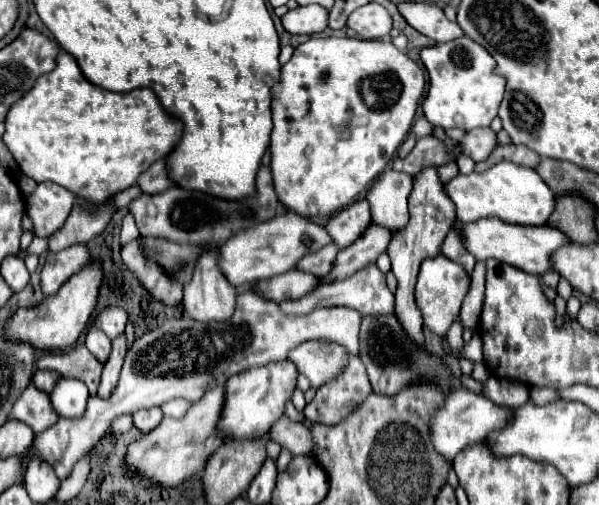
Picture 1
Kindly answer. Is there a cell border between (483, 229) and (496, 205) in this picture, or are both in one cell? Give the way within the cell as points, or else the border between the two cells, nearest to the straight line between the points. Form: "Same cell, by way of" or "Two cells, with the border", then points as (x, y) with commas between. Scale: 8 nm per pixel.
Two cells, with the border (457, 220), (468, 224), (483, 218), (496, 216), (509, 224), (532, 227), (548, 225)

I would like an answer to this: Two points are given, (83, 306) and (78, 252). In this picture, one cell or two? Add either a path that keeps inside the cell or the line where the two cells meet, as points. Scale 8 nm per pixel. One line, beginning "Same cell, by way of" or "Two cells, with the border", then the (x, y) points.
Two cells, with the border (44, 297), (54, 296), (59, 291), (59, 288), (73, 274), (79, 272), (83, 268), (84, 263), (88, 263), (92, 258)

